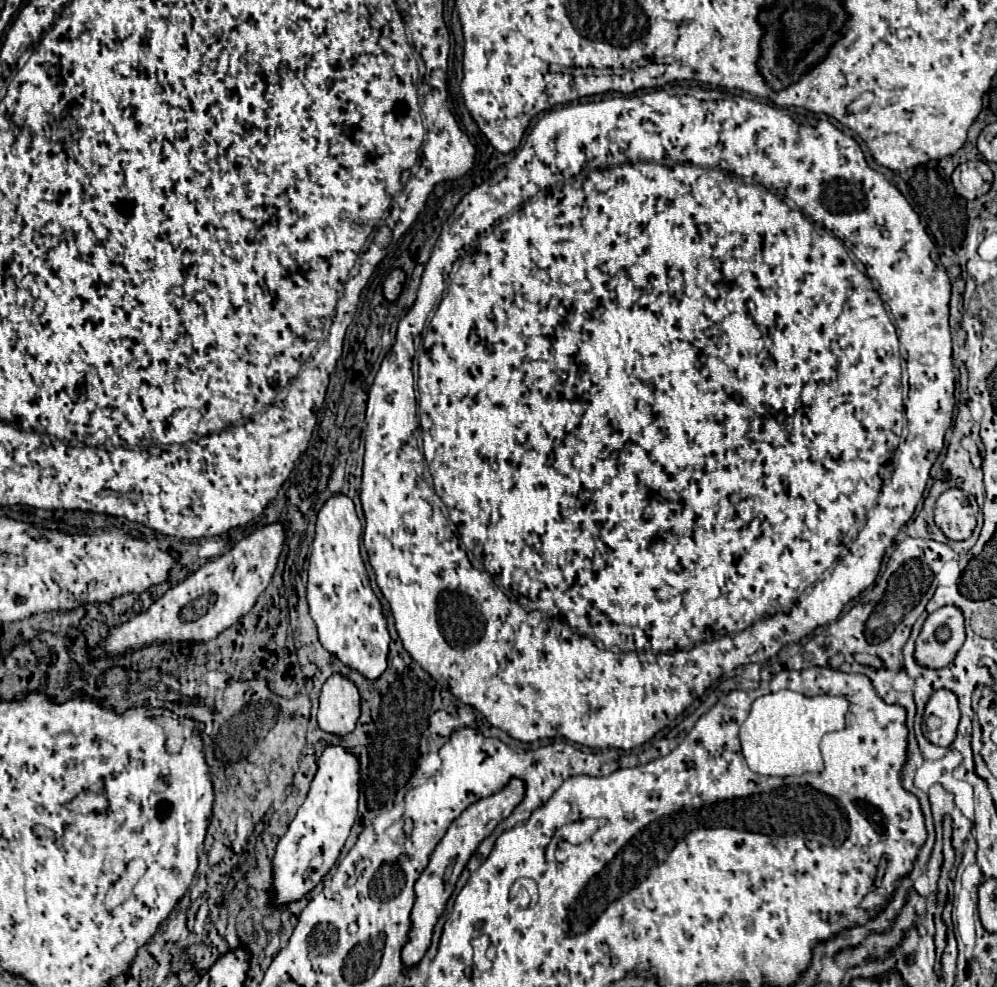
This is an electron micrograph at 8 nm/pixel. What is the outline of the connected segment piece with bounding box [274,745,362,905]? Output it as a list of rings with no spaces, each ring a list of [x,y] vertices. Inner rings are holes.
[[[328,745],[318,759],[318,771],[310,785],[308,797],[298,809],[294,821],[290,823],[286,835],[278,841],[274,855],[274,901],[284,905],[302,899],[316,883],[330,871],[336,863],[340,849],[344,847],[348,833],[358,817],[358,797],[360,797],[360,759],[342,745]],[[322,855],[322,865],[310,877],[304,873],[310,861]]]

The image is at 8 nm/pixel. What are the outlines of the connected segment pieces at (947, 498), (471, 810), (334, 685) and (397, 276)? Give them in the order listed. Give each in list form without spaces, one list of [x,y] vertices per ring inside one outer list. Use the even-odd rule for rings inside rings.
[[[962,489],[944,491],[934,507],[934,521],[952,541],[964,541],[976,527],[978,505],[970,503]]]
[[[512,777],[504,789],[500,789],[498,793],[494,793],[490,797],[484,797],[484,799],[472,803],[456,821],[452,821],[444,839],[434,849],[428,867],[424,869],[424,873],[420,875],[420,879],[414,885],[416,905],[412,909],[412,937],[410,937],[408,945],[404,945],[404,953],[402,953],[406,965],[416,965],[424,957],[424,953],[430,945],[432,929],[434,929],[440,913],[444,911],[444,905],[446,905],[448,897],[454,891],[454,883],[460,877],[460,873],[462,873],[464,865],[468,863],[470,855],[480,845],[480,841],[486,839],[494,831],[494,827],[514,811],[514,807],[524,799],[524,791],[526,791],[524,781],[518,779],[518,777]]]
[[[336,673],[332,675],[320,693],[318,725],[324,731],[344,735],[356,727],[360,717],[360,693],[354,681]]]
[[[394,269],[394,271],[386,277],[386,281],[384,281],[384,297],[386,297],[388,301],[398,299],[398,295],[400,295],[400,291],[402,291],[402,285],[404,285],[404,279],[406,279],[406,275],[404,275],[402,269]]]

